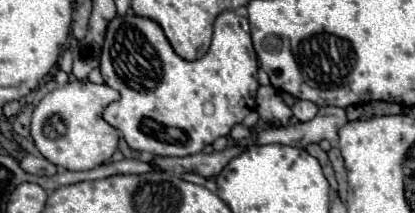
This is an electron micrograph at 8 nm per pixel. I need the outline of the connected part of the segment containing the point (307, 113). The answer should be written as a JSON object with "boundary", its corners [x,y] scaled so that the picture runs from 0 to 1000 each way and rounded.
{"boundary":[[[716,474],[711,493],[706,493],[706,540],[720,559],[720,568],[745,568],[745,559],[754,559],[759,540],[764,540],[764,493],[759,484],[749,484],[749,474]]]}

